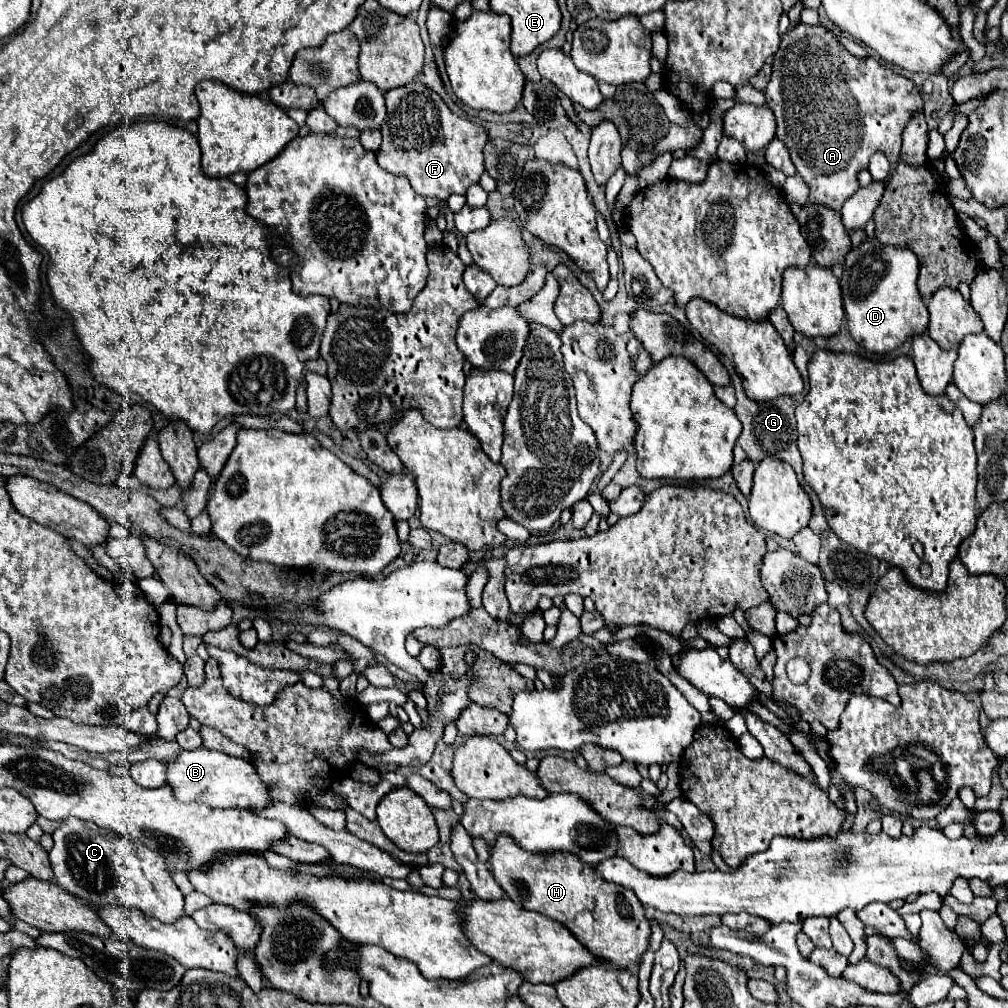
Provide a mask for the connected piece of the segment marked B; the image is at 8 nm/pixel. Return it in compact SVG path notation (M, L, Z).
M198 747L192 751L180 751L174 759L166 761L166 785L172 787L172 793L178 801L184 803L204 803L210 807L240 807L240 809L262 809L272 803L266 793L266 785L260 781L254 765L242 757L230 757L220 751L210 751L206 747Z

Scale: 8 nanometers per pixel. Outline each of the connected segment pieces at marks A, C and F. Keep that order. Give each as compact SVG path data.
M804 23L782 37L780 49L774 55L772 79L764 95L778 123L776 137L786 145L798 175L810 187L808 203L826 205L834 211L840 211L844 201L858 191L858 173L868 169L868 159L874 153L884 153L890 163L898 161L900 135L908 121L924 109L922 95L908 77L886 69L874 57L860 59L850 55L836 41L834 33L826 31L822 25L810 27Z
M68 819L52 833L54 847L50 849L50 863L54 877L68 893L98 905L136 907L142 913L172 923L184 915L184 895L172 881L172 873L160 853L148 849L144 843L132 843L112 831L100 829L92 821Z
M420 81L388 91L386 107L388 117L382 125L382 147L376 153L382 169L408 177L416 193L440 201L446 201L452 193L464 195L468 185L478 183L484 173L482 149L488 143L484 127L454 115L440 95Z

